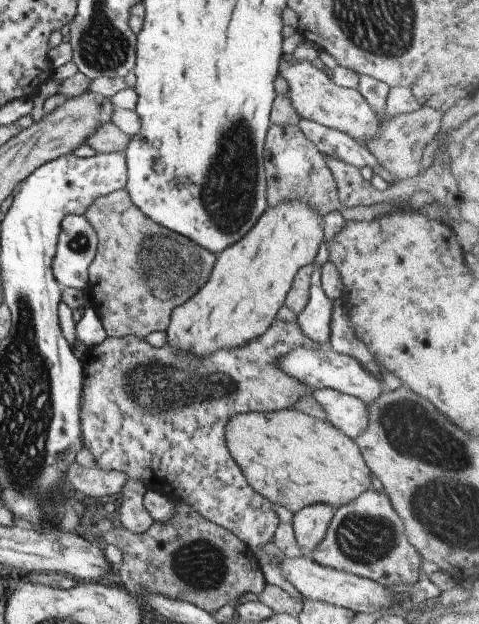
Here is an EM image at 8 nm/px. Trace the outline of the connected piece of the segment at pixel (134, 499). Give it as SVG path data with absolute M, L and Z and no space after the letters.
M127 479L120 490L119 524L132 533L145 532L154 523L142 503L142 496L146 489L140 480Z

